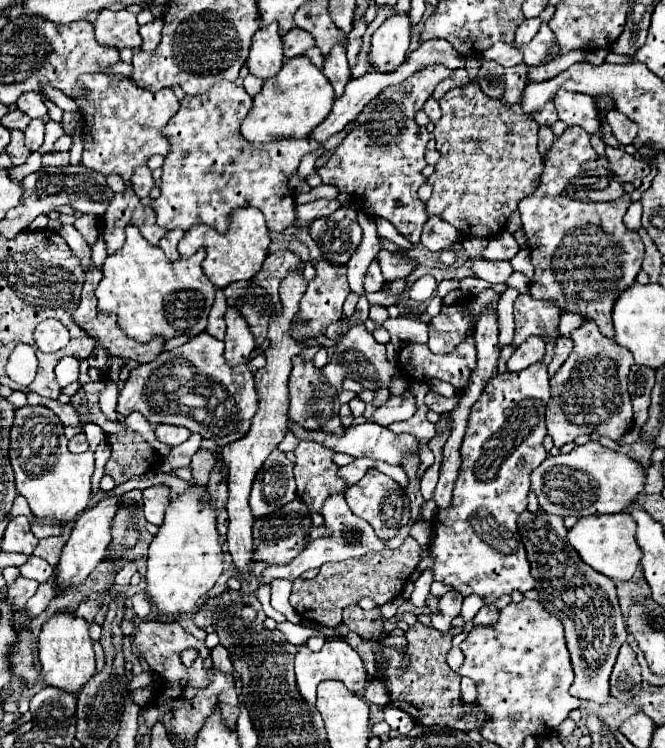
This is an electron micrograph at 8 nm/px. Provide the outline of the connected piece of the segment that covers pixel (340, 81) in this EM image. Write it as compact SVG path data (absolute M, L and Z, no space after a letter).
M342 44L334 46L334 50L326 56L322 72L324 72L326 78L330 80L336 98L340 98L342 92L344 92L344 86L346 86L346 84L350 82L350 78L352 78L352 76L350 76L350 66L348 66L348 62L346 62L346 50L344 50Z

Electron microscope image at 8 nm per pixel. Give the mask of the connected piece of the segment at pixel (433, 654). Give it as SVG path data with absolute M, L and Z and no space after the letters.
M416 622L404 632L408 640L406 654L410 656L410 664L408 666L396 664L396 666L388 666L380 670L380 678L390 696L390 702L388 702L390 706L408 712L414 718L414 722L422 726L442 724L446 728L456 728L462 732L482 728L482 724L488 718L486 710L482 710L480 706L474 706L472 712L464 712L462 696L460 696L460 676L454 670L450 670L450 666L446 664L446 654L452 646L452 638L460 632L462 628L452 628L448 634L442 634L430 626L424 626L422 622Z

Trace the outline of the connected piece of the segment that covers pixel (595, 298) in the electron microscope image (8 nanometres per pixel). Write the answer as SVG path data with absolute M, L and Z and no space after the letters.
M570 126L564 136L554 140L546 156L540 188L518 206L536 268L530 294L536 300L556 302L560 310L580 312L584 318L594 320L604 336L614 338L612 306L616 298L636 282L644 258L644 244L640 236L630 232L622 222L630 206L628 194L614 202L588 202L580 192L574 192L576 184L584 178L582 164L588 160L598 160L590 144L590 134L580 126Z

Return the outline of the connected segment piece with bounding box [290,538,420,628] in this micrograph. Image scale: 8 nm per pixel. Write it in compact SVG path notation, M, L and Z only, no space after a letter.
M408 538L396 550L382 550L378 554L364 554L360 558L350 558L344 562L322 564L320 572L312 580L294 580L294 588L290 594L292 608L300 614L300 618L310 618L318 624L326 624L330 628L338 626L342 620L342 610L348 604L356 604L362 596L370 596L378 604L386 604L396 598L410 574L416 570L420 562L420 544Z

